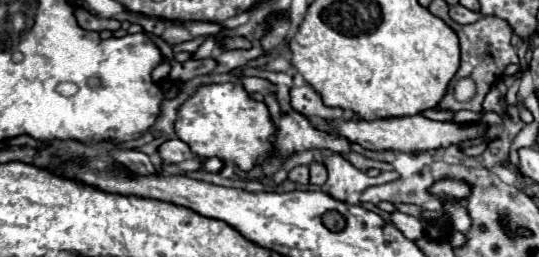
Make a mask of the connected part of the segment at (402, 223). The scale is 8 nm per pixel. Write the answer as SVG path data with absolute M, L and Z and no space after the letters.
M393 212L391 214L391 222L409 238L409 240L419 240L425 236L425 230L423 230L423 222L419 218L413 218L413 216L407 216L407 214L401 214L401 212Z

